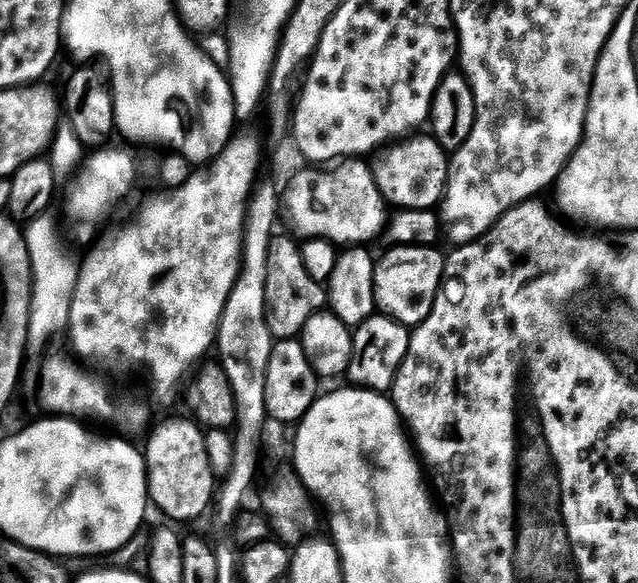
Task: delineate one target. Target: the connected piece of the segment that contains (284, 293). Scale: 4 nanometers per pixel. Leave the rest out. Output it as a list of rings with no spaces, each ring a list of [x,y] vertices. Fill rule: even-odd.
[[[279,236],[269,241],[269,260],[265,267],[267,270],[265,320],[269,324],[274,341],[300,337],[310,318],[322,311],[327,304],[326,289],[307,272],[298,241]]]

